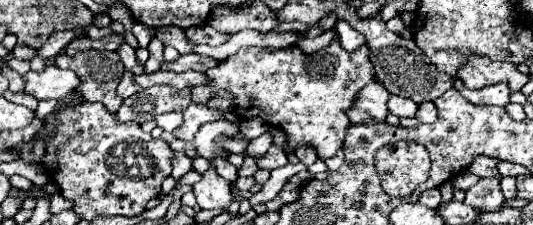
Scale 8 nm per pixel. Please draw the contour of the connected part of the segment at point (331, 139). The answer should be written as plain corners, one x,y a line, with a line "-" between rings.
338,40
314,54
304,54
296,46
274,52
264,48
240,48
234,56
208,70
206,76
208,84
192,88
192,102
206,104
224,90
234,98
234,112
240,118
262,118
270,126
280,126
290,146
314,146
320,160
334,156
336,150
342,148
346,128
350,126
346,110
352,106
360,86
374,80
368,46
346,52

